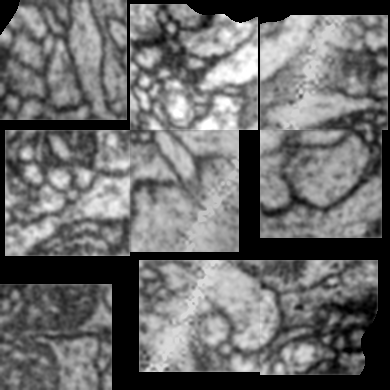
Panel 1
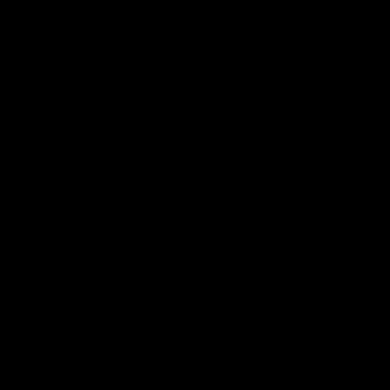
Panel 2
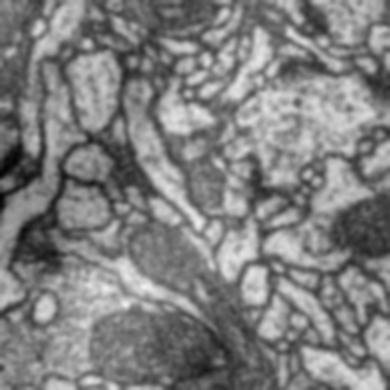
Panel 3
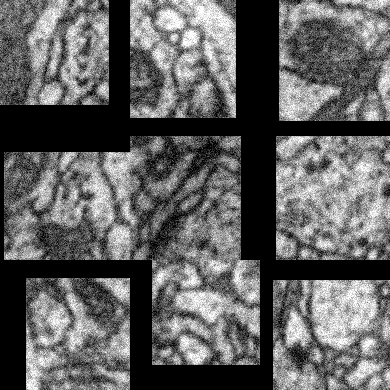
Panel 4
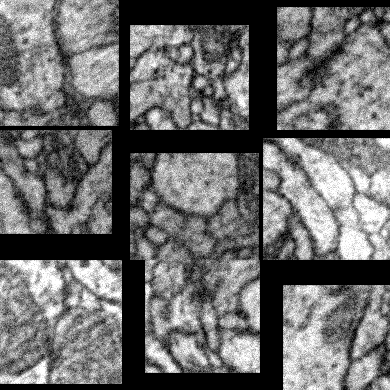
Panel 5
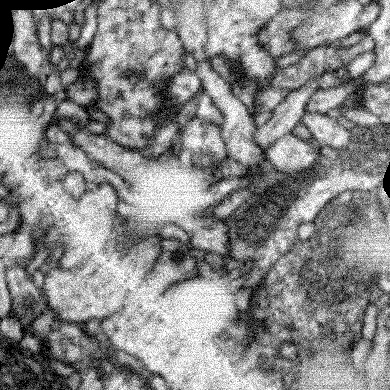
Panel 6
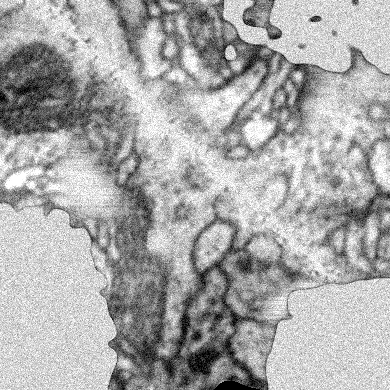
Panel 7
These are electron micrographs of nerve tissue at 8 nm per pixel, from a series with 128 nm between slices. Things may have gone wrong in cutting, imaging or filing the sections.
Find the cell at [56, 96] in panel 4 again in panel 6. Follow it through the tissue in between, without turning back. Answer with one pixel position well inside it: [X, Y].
[290, 112]

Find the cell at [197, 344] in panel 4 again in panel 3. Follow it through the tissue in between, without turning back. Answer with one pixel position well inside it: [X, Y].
[150, 151]

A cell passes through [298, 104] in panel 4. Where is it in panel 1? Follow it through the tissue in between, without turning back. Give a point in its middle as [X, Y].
[326, 176]

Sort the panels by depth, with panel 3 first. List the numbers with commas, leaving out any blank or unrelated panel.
3, 6, 1, 5, 7, 4

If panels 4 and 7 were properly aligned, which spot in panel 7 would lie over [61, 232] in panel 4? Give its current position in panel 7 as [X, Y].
[190, 346]

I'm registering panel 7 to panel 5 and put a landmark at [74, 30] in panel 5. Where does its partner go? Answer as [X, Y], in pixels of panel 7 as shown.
[218, 281]

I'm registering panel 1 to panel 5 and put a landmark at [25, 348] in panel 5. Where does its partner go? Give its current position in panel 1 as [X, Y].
[46, 352]

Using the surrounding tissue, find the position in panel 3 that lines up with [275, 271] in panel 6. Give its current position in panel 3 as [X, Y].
[119, 282]

